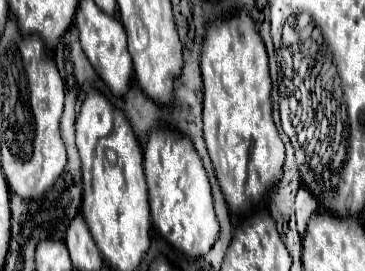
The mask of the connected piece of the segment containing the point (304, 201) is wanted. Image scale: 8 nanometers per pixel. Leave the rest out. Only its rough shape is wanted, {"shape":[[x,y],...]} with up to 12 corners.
{"shape":[[300,186],[296,194],[296,226],[304,236],[310,216],[318,210],[316,198]]}

